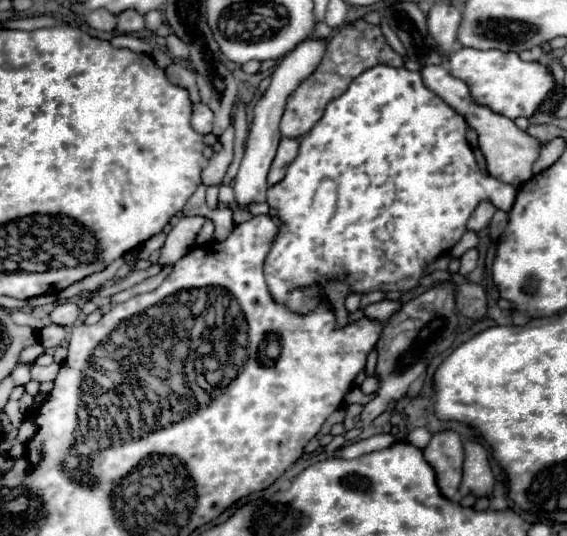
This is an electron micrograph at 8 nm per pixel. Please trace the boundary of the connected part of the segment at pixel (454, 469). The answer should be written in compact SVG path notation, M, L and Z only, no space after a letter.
M453 431L433 435L427 449L423 449L423 455L427 463L435 469L441 495L451 501L457 499L463 465L463 445L459 435Z

